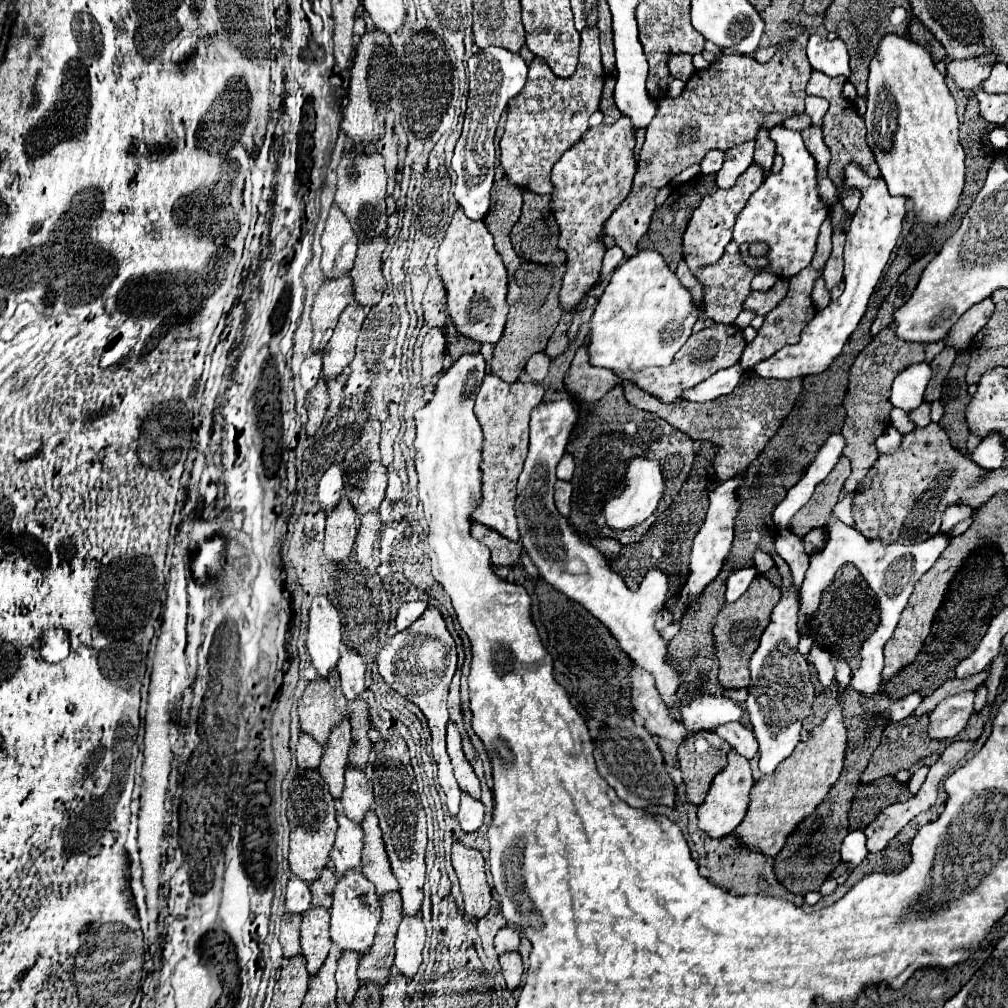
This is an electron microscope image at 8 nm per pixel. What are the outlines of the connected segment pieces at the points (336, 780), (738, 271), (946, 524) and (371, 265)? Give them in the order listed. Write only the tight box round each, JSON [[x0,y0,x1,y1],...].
[[319,718,351,798],[695,242,759,324],[941,506,973,534],[349,232,391,308]]

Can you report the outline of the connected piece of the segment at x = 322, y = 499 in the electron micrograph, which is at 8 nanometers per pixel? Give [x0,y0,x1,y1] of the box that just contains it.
[317,464,343,512]

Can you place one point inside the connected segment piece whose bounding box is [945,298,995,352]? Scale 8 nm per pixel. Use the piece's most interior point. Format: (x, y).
(961, 334)

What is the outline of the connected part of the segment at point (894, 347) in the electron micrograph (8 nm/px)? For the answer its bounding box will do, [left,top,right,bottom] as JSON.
[843,324,925,494]

